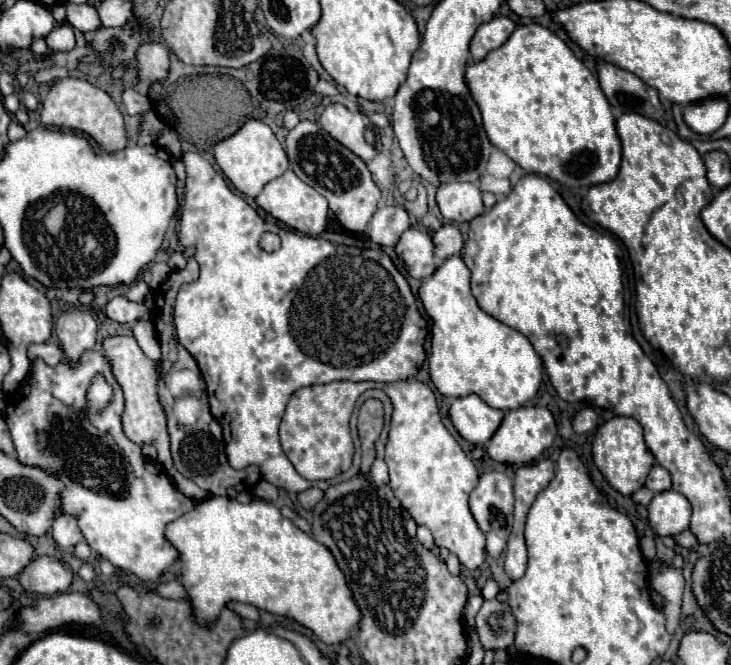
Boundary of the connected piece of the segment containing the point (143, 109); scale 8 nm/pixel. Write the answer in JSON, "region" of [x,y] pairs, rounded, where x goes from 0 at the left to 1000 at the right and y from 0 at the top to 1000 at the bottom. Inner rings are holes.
{"region":[[[172,135],[167,147],[170,147],[172,168],[178,174],[197,174],[205,165],[205,150],[197,141],[186,138],[186,135]]]}

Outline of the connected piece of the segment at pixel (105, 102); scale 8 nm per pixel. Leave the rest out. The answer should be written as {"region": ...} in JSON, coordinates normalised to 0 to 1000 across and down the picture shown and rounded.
{"region":[[[88,117],[82,123],[77,123],[60,156],[57,156],[57,168],[55,168],[57,186],[63,189],[77,189],[77,192],[98,192],[98,195],[109,195],[115,202],[123,202],[137,220],[140,226],[148,229],[161,229],[172,223],[172,189],[170,189],[170,174],[164,168],[164,162],[159,159],[159,153],[134,129],[123,126],[111,117]]]}

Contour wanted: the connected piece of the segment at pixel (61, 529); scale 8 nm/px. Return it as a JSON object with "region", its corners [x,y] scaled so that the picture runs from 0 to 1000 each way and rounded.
{"region":[[[85,773],[74,782],[71,806],[74,806],[74,812],[82,824],[98,824],[98,821],[104,821],[107,815],[115,812],[104,779],[98,779],[96,773]]]}

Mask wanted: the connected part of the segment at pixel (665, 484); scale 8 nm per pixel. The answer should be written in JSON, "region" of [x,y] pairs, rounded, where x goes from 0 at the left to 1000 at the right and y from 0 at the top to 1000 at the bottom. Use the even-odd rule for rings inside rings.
{"region":[[[895,698],[892,707],[889,707],[889,713],[886,713],[886,719],[884,719],[884,734],[889,734],[892,740],[900,743],[900,740],[914,737],[917,731],[919,731],[919,725],[917,725],[914,707],[906,704],[903,698]]]}

